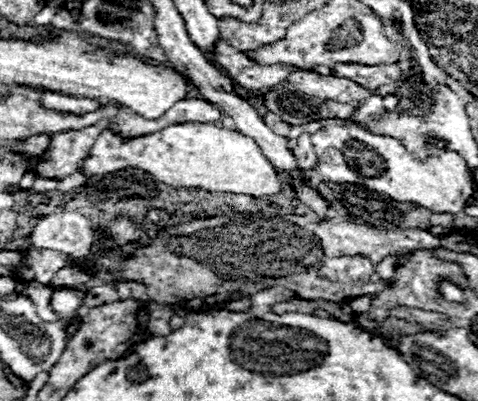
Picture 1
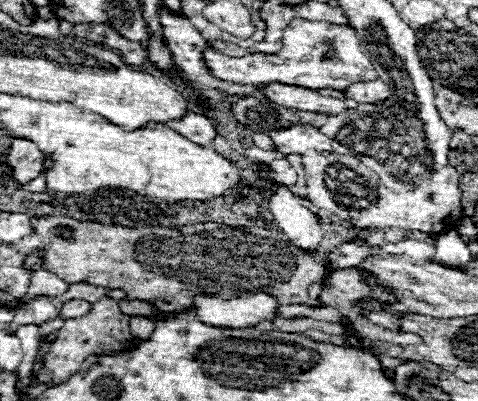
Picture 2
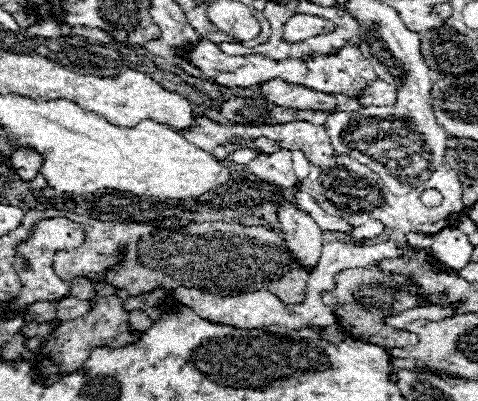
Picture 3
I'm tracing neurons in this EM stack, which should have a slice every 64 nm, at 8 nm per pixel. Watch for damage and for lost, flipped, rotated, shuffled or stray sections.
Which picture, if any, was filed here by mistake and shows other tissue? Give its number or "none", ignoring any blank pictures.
none

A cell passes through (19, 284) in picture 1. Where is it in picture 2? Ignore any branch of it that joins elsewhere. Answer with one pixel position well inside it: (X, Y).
(29, 334)

